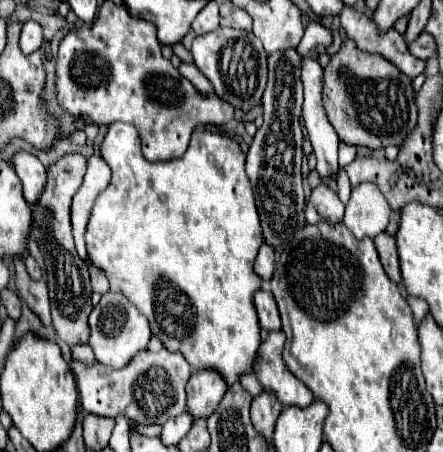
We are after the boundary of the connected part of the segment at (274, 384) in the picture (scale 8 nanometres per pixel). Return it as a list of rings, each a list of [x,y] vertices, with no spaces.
[[[270,332],[266,342],[262,342],[252,372],[266,390],[276,392],[278,400],[286,406],[310,406],[314,396],[306,384],[302,384],[284,364],[282,350],[286,344],[284,332]]]

